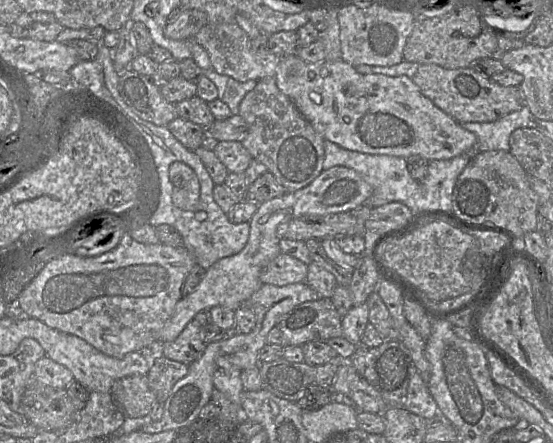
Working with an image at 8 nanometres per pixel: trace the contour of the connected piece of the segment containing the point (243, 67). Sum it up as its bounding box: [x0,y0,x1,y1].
[193,21,280,82]

